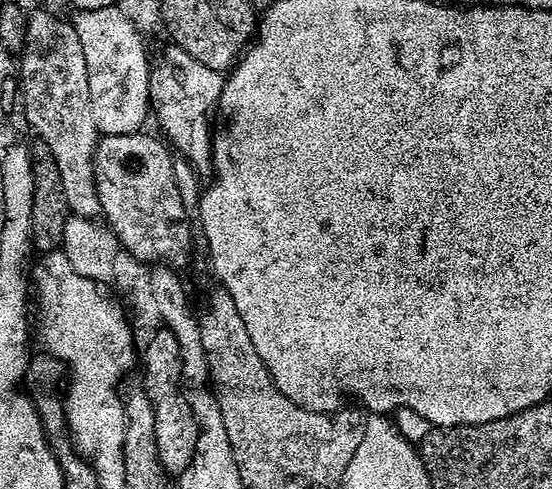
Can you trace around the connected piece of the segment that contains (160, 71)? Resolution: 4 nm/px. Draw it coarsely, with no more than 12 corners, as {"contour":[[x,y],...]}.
{"contour":[[182,48],[150,71],[152,113],[199,178],[224,77]]}

